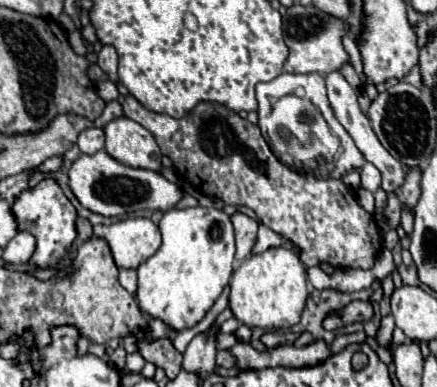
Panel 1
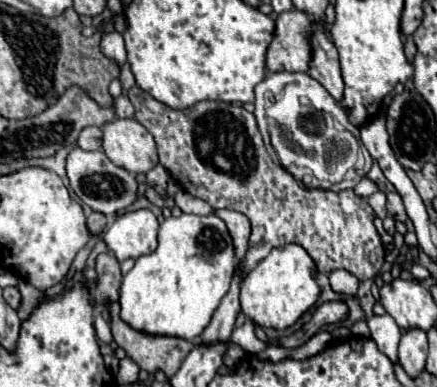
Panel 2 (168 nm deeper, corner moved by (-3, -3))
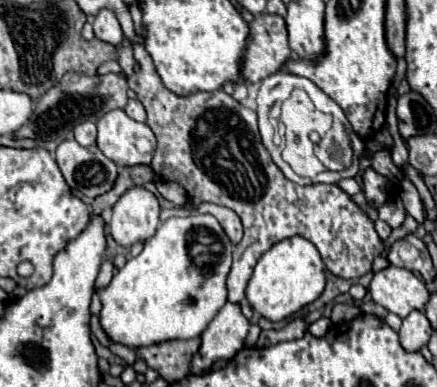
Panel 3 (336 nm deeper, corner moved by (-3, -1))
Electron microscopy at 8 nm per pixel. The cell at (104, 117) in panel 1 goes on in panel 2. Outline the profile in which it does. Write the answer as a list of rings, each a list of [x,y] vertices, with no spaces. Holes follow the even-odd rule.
[[[127,95],[117,97],[115,103],[113,103],[113,107],[117,111],[117,117],[129,117],[131,119],[135,115],[135,109],[133,109],[133,105],[131,105],[131,101],[129,101]]]

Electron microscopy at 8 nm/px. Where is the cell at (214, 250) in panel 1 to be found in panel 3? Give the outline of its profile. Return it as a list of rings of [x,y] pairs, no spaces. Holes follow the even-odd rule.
[[[191,213],[187,217],[171,217],[159,223],[157,233],[145,243],[143,251],[129,259],[123,269],[113,275],[113,281],[99,291],[101,297],[101,327],[105,333],[127,347],[155,345],[169,339],[193,339],[207,329],[215,313],[227,303],[225,279],[231,269],[233,243],[215,217]]]

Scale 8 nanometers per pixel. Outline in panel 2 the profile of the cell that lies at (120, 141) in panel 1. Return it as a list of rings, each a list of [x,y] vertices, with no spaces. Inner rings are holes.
[[[115,119],[103,125],[103,151],[129,173],[147,173],[157,161],[153,135],[137,119]]]

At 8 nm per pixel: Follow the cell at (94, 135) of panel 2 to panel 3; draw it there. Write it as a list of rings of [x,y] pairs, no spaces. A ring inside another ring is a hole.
[[[85,121],[85,123],[79,123],[75,127],[75,141],[79,145],[83,145],[83,147],[95,145],[95,139],[97,139],[97,127],[95,127],[95,123]]]

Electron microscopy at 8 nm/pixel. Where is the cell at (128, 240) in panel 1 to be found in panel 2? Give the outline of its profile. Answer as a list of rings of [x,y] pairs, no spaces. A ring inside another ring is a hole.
[[[137,209],[119,215],[105,231],[103,239],[119,261],[125,261],[127,257],[137,259],[157,247],[157,229],[157,217],[149,209]]]

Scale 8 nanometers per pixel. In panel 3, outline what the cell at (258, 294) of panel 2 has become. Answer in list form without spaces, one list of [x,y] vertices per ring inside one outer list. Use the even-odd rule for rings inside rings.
[[[291,237],[275,243],[255,265],[255,271],[247,283],[245,297],[253,311],[261,313],[265,319],[277,323],[305,305],[313,303],[325,287],[325,271],[317,247],[305,237]]]

